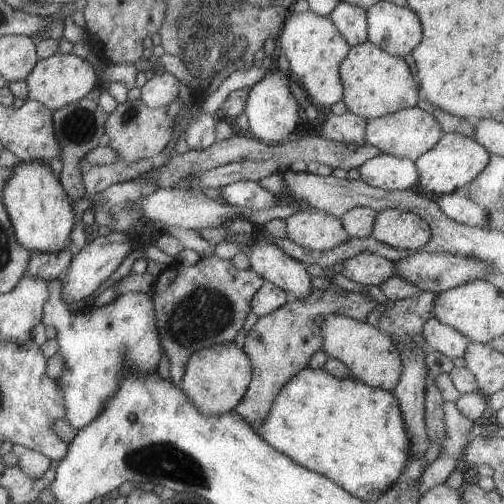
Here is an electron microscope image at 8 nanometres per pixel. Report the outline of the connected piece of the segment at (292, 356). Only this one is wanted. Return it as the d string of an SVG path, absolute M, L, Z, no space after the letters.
M330 283L324 290L311 288L306 298L295 299L290 298L285 304L276 308L273 312L257 317L257 320L251 329L247 332L244 338L242 349L245 351L247 358L250 360L252 375L247 390L243 398L232 408L253 430L261 424L261 421L266 417L268 408L273 402L273 398L278 393L278 390L291 378L297 374L298 370L307 367L307 363L316 350L322 348L322 336L320 324L315 322L315 318L325 315L344 315L360 322L365 322L366 316L375 308L377 302L370 298L365 293L352 293L337 285Z

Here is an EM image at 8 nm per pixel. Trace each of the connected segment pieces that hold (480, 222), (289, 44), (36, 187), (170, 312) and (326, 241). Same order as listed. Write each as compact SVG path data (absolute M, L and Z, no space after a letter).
M457 192L447 193L439 195L436 203L446 217L459 224L489 228L487 211L468 196L460 195Z
M309 9L300 13L288 12L278 34L281 50L289 62L289 73L295 83L306 90L314 106L330 107L342 100L339 63L349 52L349 45L339 34L328 16L319 16Z
M29 159L25 162L17 161L10 169L11 174L5 175L2 188L2 201L11 221L17 242L29 252L58 251L62 246L72 244L69 232L73 226L73 210L70 198L59 182L58 175L53 174L47 163L37 159Z
M214 254L201 257L193 266L188 267L175 261L162 269L157 276L149 295L155 309L159 344L170 364L169 380L174 385L179 385L192 352L233 341L237 331L243 326L244 318L251 311L251 297L264 280L253 269L237 270L232 266L231 260L218 258Z
M299 211L284 221L286 238L309 250L326 251L351 238L344 229L340 217L325 211Z

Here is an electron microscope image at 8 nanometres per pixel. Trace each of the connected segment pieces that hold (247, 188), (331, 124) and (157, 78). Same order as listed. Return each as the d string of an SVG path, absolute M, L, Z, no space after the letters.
M237 181L218 189L221 198L232 207L259 210L276 205L272 194L255 181Z
M345 111L340 115L328 114L321 128L321 135L335 142L365 143L366 119Z
M164 71L162 74L153 75L140 88L139 99L143 101L143 104L151 108L167 105L177 98L179 84L179 80L167 71Z

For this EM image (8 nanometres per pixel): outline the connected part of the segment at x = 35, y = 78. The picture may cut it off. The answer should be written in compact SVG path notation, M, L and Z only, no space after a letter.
M55 53L38 60L23 81L28 92L25 100L40 102L50 111L57 110L85 97L99 82L90 62L72 53Z

